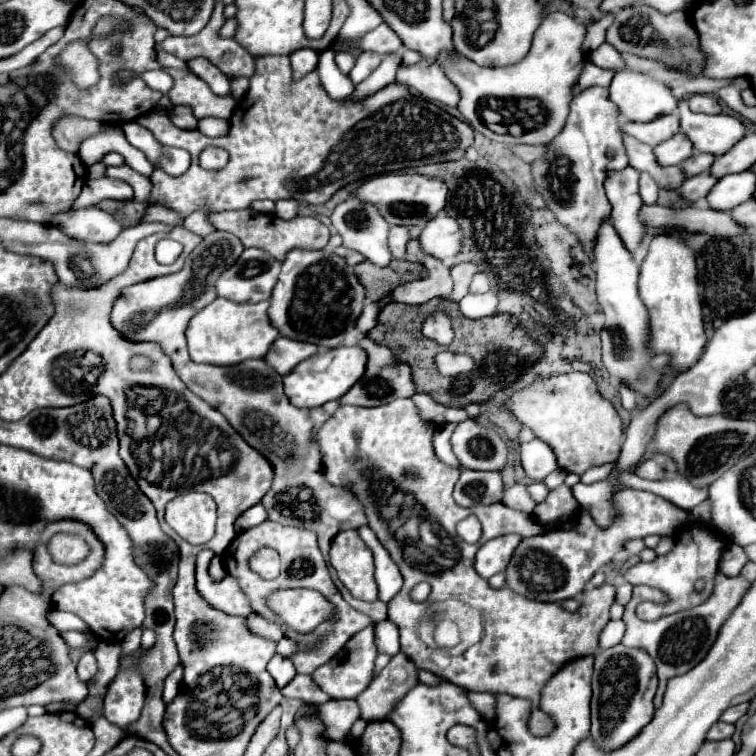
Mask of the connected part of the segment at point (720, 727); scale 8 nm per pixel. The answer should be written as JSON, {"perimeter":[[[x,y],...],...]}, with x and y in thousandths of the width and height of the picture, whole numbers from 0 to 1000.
{"perimeter":[[[946,956],[938,970],[933,972],[933,980],[951,980],[951,978],[964,978],[972,967],[972,959],[962,959],[962,956]]]}

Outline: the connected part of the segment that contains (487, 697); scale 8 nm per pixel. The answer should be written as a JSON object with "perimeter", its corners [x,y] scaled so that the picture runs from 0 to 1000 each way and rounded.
{"perimeter":[[[619,914],[618,922],[620,927],[623,927],[623,933],[626,933],[626,935],[634,940],[640,951],[646,954],[652,954],[655,951],[655,921],[644,915]]]}

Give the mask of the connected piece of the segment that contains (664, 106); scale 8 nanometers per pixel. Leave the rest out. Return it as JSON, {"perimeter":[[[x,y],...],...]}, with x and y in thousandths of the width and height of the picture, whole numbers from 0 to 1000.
{"perimeter":[[[819,94],[808,107],[808,134],[819,142],[829,160],[864,160],[872,152],[890,149],[896,131],[888,118],[853,97]]]}

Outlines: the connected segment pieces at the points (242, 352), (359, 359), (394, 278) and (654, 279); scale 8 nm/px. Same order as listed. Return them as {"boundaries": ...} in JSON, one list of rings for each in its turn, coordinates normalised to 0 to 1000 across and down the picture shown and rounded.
{"boundaries":[[[[287,393],[271,409],[255,417],[247,430],[247,456],[253,478],[276,480],[276,483],[316,483],[327,475],[348,475],[369,446],[369,438],[361,433],[356,417],[356,398],[345,401],[311,401],[295,393]]],[[[470,456],[470,459],[443,459],[425,464],[406,478],[396,480],[382,496],[377,496],[377,520],[385,525],[388,536],[396,538],[422,538],[438,528],[454,525],[483,493],[485,483],[485,467]]],[[[520,343],[517,351],[512,351],[512,353],[499,353],[488,345],[475,348],[470,353],[470,361],[472,361],[475,372],[480,372],[480,380],[488,385],[493,398],[507,396],[509,390],[515,390],[522,382],[522,377],[528,377],[533,372],[565,366],[565,356],[560,351],[544,348],[544,345],[525,345],[525,343]]],[[[885,308],[866,311],[845,361],[845,390],[861,414],[861,435],[866,435],[866,467],[888,467],[888,483],[906,491],[919,483],[930,467],[930,396],[919,335],[909,321]]]]}

